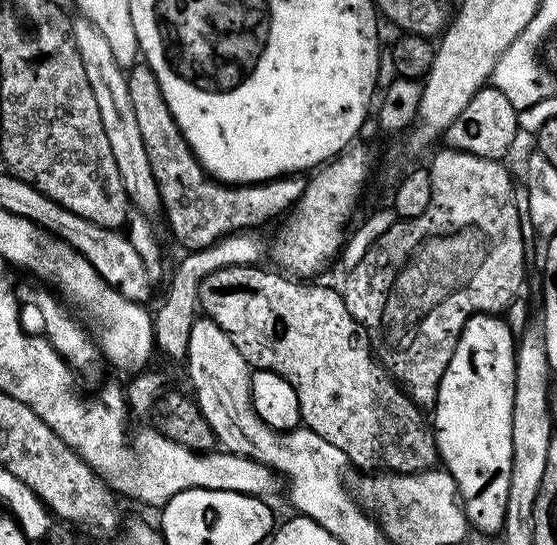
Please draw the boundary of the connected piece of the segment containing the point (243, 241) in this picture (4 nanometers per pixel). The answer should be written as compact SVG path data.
M243 230L232 232L230 235L220 238L212 246L207 248L195 248L187 251L185 255L174 265L174 277L170 280L170 289L166 292L166 301L159 306L158 312L153 313L154 329L153 335L158 335L158 340L162 344L167 344L170 348L181 349L184 344L184 338L189 336L192 326L196 319L196 313L199 311L198 291L200 282L208 278L221 268L237 268L240 264L249 264L258 266L263 263L262 260L268 256L268 240L262 230Z

